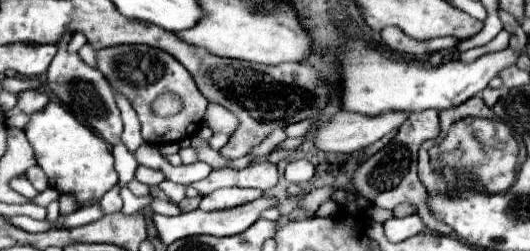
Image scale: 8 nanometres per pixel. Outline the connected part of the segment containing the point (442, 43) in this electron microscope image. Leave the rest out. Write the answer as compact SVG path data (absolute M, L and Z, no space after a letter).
M388 26L386 30L382 30L380 38L388 48L402 54L412 54L412 56L426 56L432 52L456 46L454 38L432 38L430 42L418 42L408 34L402 34L402 30L398 30L396 26Z

